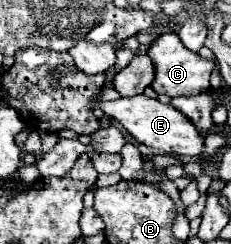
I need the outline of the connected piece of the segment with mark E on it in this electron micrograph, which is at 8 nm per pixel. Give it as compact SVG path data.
M134 95L134 97L120 97L116 101L102 101L100 109L108 117L116 119L138 143L142 143L146 147L152 147L158 153L192 157L192 155L200 155L204 151L202 135L172 105L162 105L160 101L150 99L146 95Z

